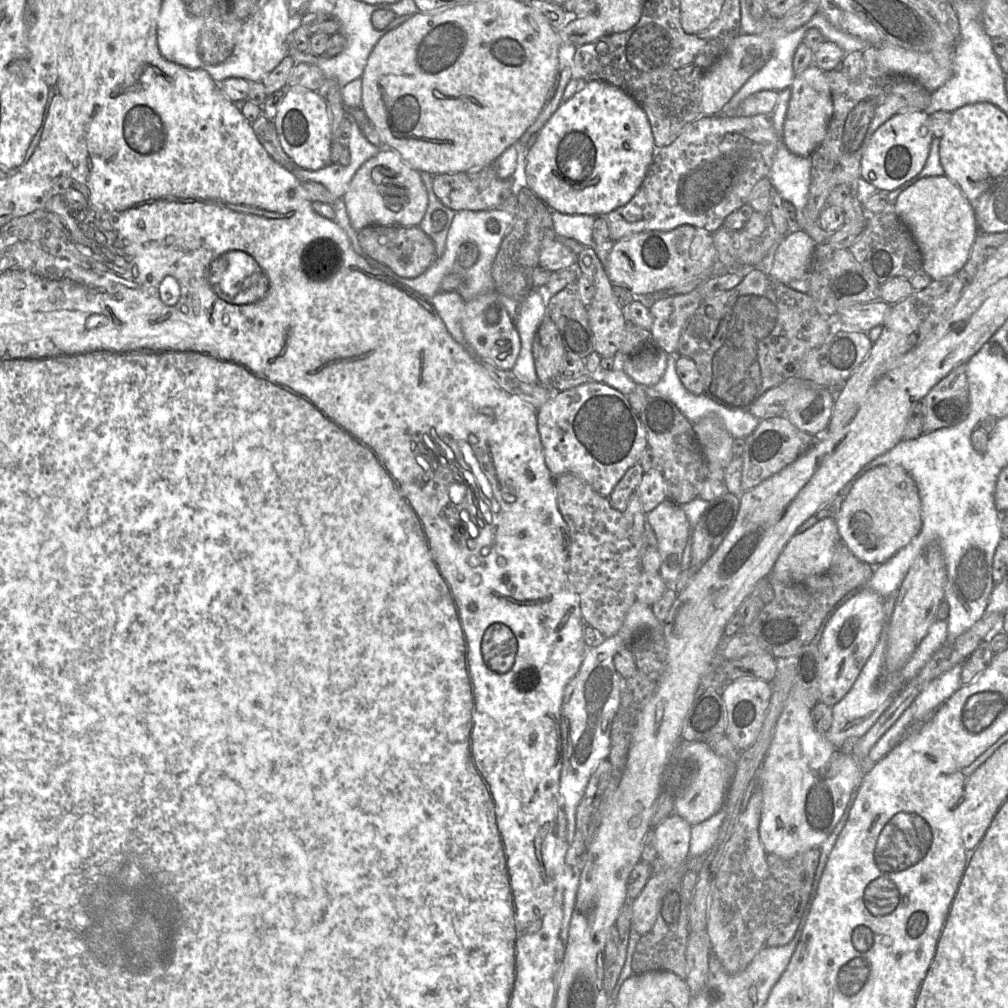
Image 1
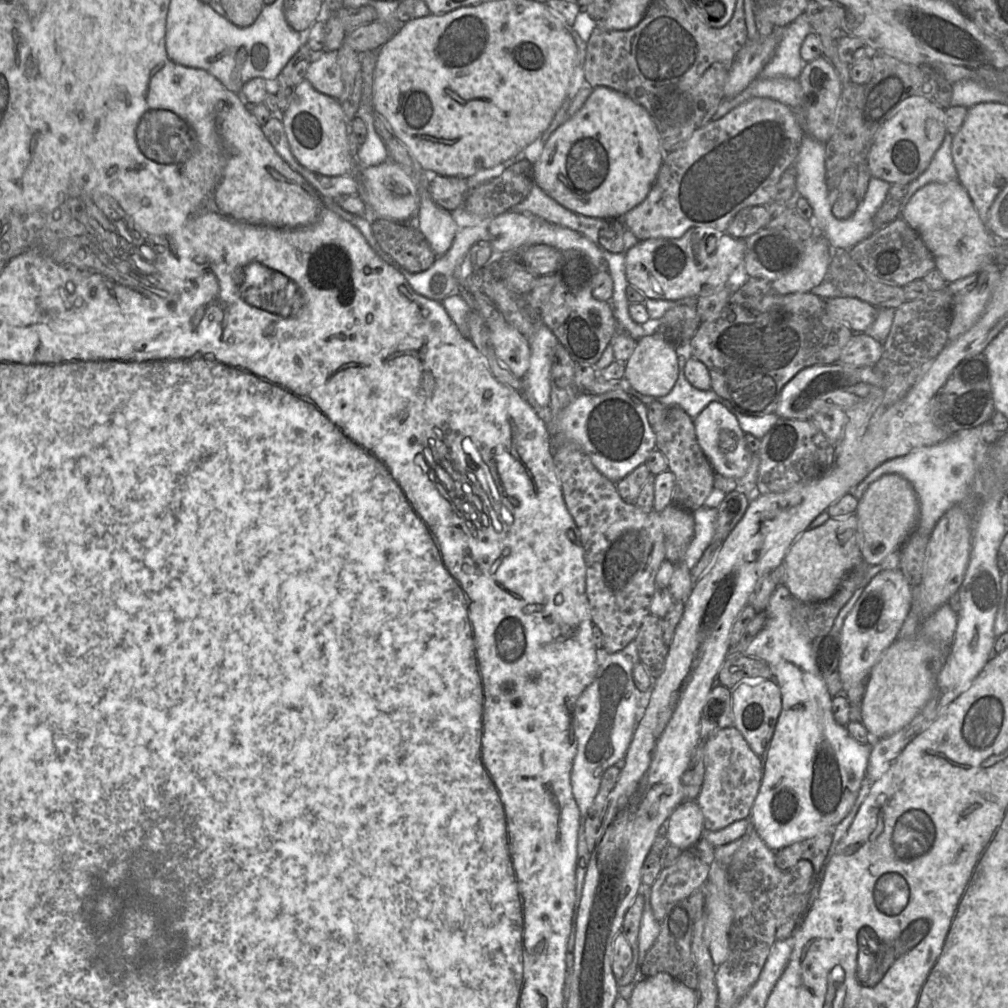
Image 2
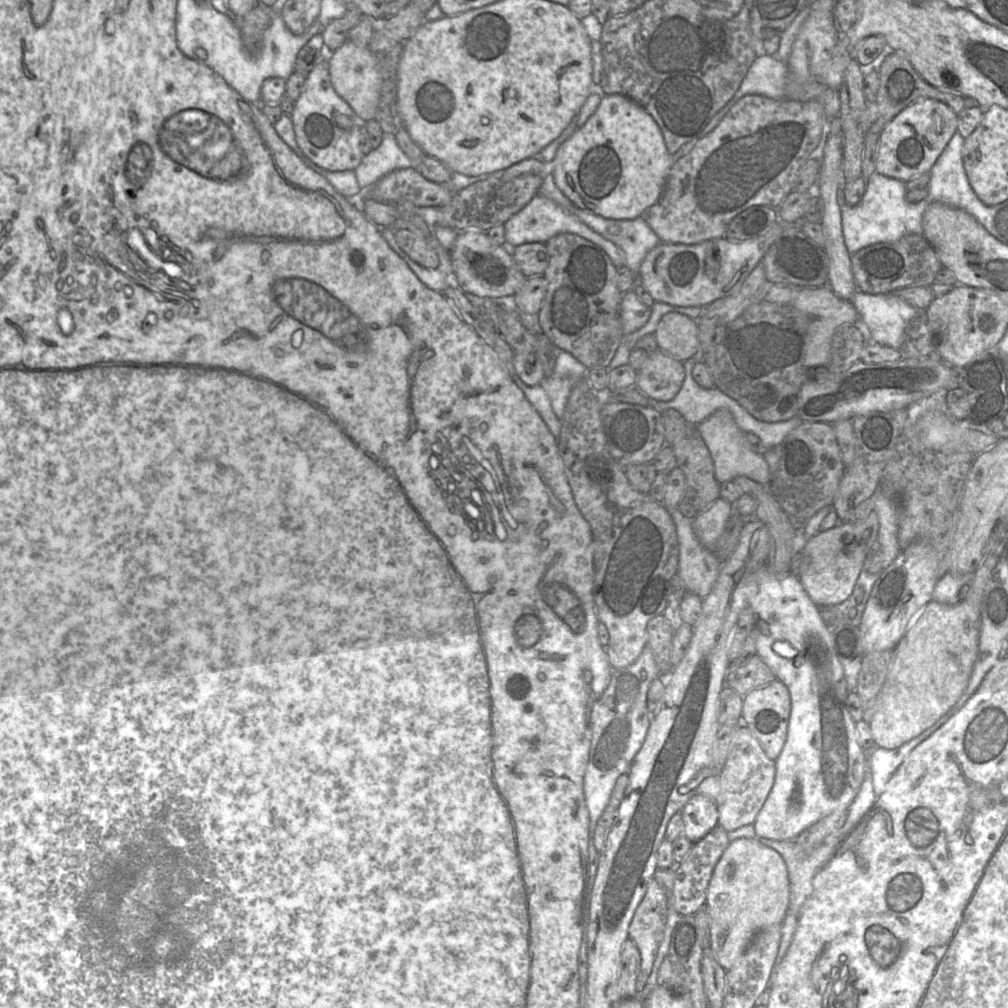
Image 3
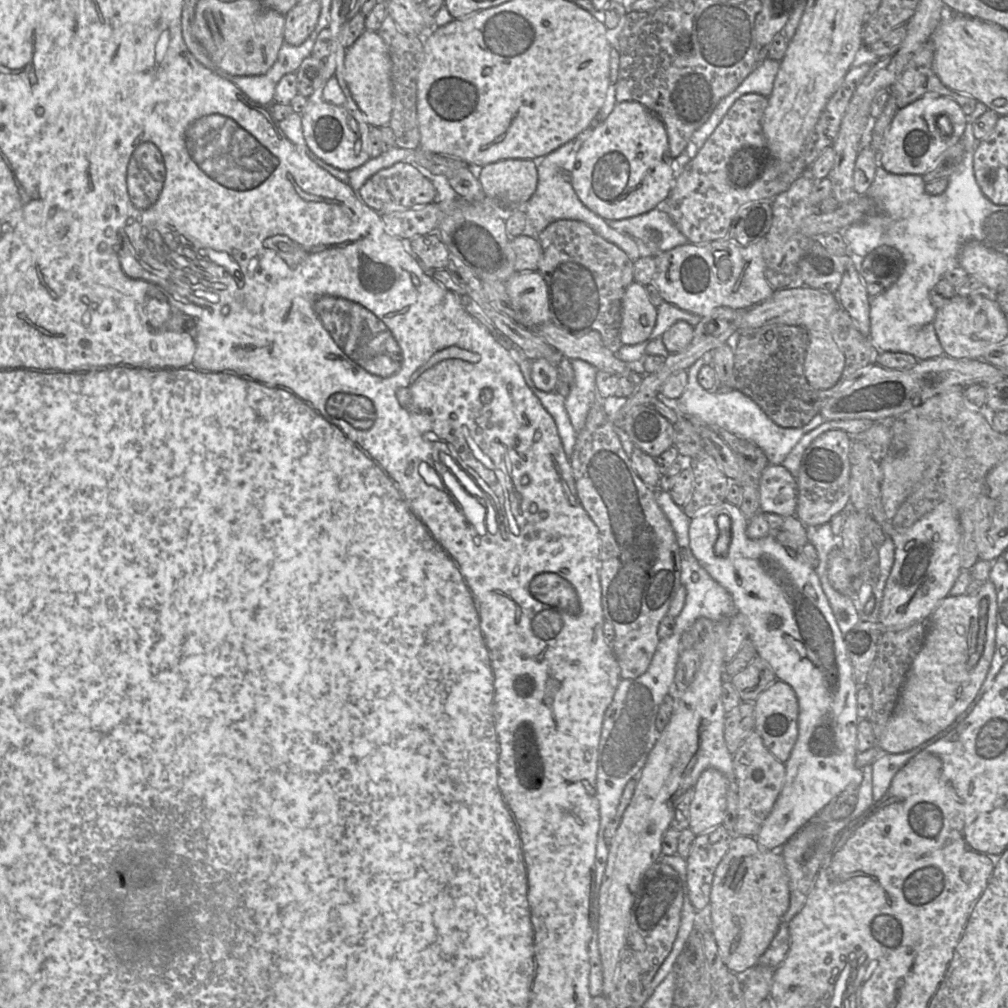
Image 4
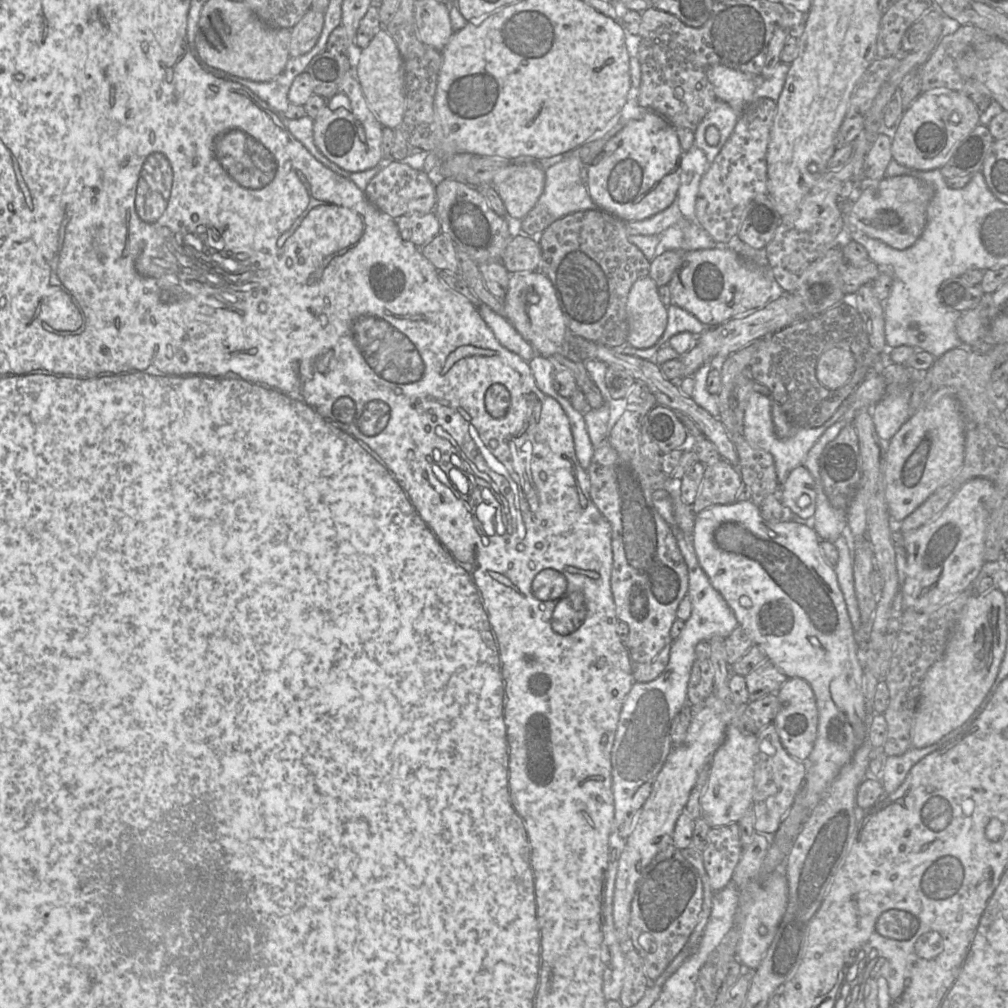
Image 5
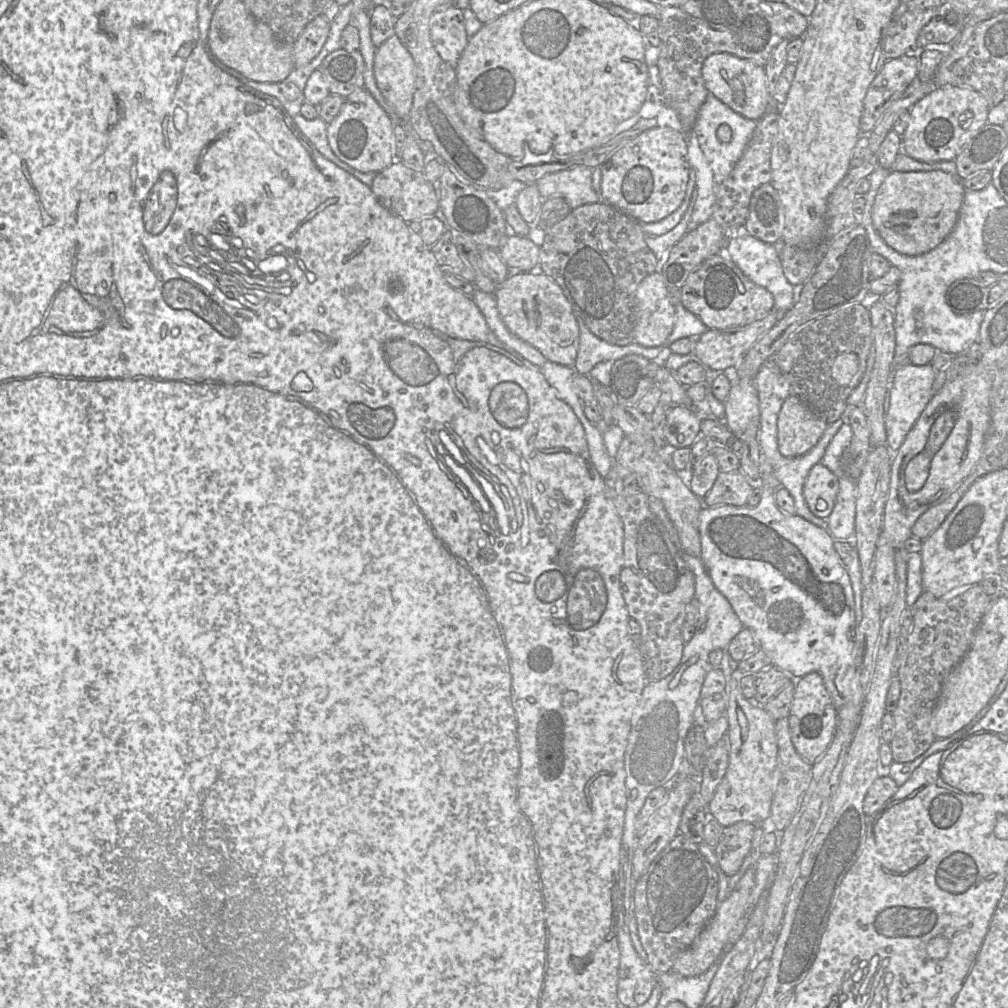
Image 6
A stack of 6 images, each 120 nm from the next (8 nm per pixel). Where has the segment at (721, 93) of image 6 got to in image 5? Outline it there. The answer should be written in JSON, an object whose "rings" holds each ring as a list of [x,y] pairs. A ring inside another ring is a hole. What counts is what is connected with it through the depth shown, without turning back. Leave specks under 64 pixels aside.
{"rings":[[[723,65],[709,67],[706,75],[717,100],[727,103],[739,116],[756,99],[755,92],[761,75],[751,76]]]}

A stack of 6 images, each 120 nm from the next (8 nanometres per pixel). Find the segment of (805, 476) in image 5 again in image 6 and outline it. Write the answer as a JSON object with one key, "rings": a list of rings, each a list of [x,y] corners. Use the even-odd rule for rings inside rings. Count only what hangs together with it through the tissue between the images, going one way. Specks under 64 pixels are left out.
{"rings":[[[821,463],[813,466],[804,483],[803,495],[809,510],[817,517],[826,519],[832,512],[838,491],[839,480]]]}

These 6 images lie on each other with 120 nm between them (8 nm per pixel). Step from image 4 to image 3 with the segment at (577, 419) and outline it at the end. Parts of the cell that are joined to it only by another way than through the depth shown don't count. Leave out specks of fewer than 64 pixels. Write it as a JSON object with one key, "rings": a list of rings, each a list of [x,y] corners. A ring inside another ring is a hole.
{"rings":[[[557,351],[552,373],[545,376],[540,386],[546,391],[554,413],[563,417],[567,400],[574,385],[584,377],[588,368],[579,362],[571,353]]]}

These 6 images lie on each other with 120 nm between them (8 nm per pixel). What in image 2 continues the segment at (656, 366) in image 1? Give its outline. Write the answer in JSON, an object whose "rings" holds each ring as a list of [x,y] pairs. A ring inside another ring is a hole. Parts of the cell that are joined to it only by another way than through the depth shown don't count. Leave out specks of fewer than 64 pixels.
{"rings":[[[660,333],[646,334],[637,340],[637,346],[625,362],[624,380],[630,389],[642,394],[661,397],[667,395],[675,385],[679,376],[679,355],[676,347]]]}

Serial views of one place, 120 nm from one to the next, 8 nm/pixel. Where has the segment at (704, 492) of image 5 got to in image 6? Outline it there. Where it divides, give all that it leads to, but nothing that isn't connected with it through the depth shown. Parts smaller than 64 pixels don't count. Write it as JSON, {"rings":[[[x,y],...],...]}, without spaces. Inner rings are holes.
{"rings":[[[740,470],[719,472],[712,488],[702,501],[706,507],[720,505],[743,507],[747,505],[752,491],[753,487]]]}

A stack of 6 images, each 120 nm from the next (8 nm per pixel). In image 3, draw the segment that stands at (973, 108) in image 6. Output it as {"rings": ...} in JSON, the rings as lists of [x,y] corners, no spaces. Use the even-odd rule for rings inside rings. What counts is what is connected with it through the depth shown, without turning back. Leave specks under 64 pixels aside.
{"rings":[[[917,99],[900,111],[882,130],[879,137],[876,172],[907,182],[929,173],[952,136],[957,132],[958,115],[935,99]]]}

